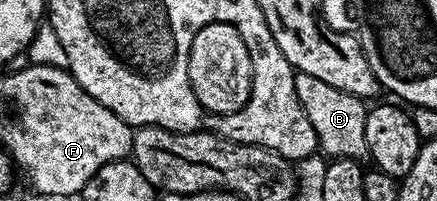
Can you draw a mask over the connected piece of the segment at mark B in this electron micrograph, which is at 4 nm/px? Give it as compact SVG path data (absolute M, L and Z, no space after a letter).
M297 73L296 76L296 91L310 124L314 124L319 149L325 150L323 153L329 159L355 158L364 160L369 157L368 145L366 144L368 110L361 99L342 92L314 76L301 73Z

